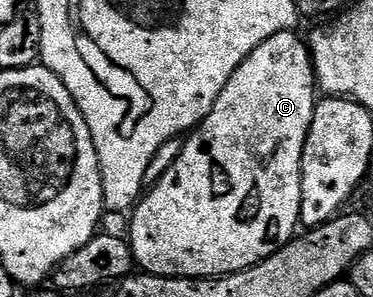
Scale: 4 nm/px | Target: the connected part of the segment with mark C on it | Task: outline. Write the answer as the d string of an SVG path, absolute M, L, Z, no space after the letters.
M296 30L275 33L275 37L263 41L263 45L259 45L259 49L252 51L247 61L243 61L243 65L235 69L231 81L227 81L223 93L219 93L219 101L215 101L211 113L207 113L202 123L185 139L185 148L179 161L175 161L175 165L171 165L171 169L167 169L167 173L159 177L154 187L148 188L142 194L137 206L133 208L133 220L129 223L127 238L129 248L133 250L133 262L144 274L162 275L164 279L211 279L234 275L236 271L246 271L248 267L262 263L264 259L288 245L298 234L301 221L301 158L307 133L311 129L313 110L319 102L319 88L309 44L297 34Z

